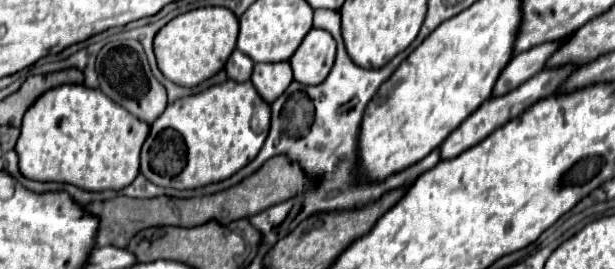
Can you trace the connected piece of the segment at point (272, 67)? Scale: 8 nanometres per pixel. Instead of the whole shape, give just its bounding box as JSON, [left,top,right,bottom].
[251,62,293,102]

